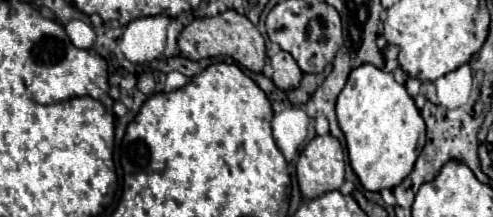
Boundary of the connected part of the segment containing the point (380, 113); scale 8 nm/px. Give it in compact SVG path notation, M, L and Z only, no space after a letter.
M372 64L352 70L348 84L338 96L336 116L346 138L350 166L366 190L392 190L412 172L424 146L426 126L406 86L398 84L392 74Z

